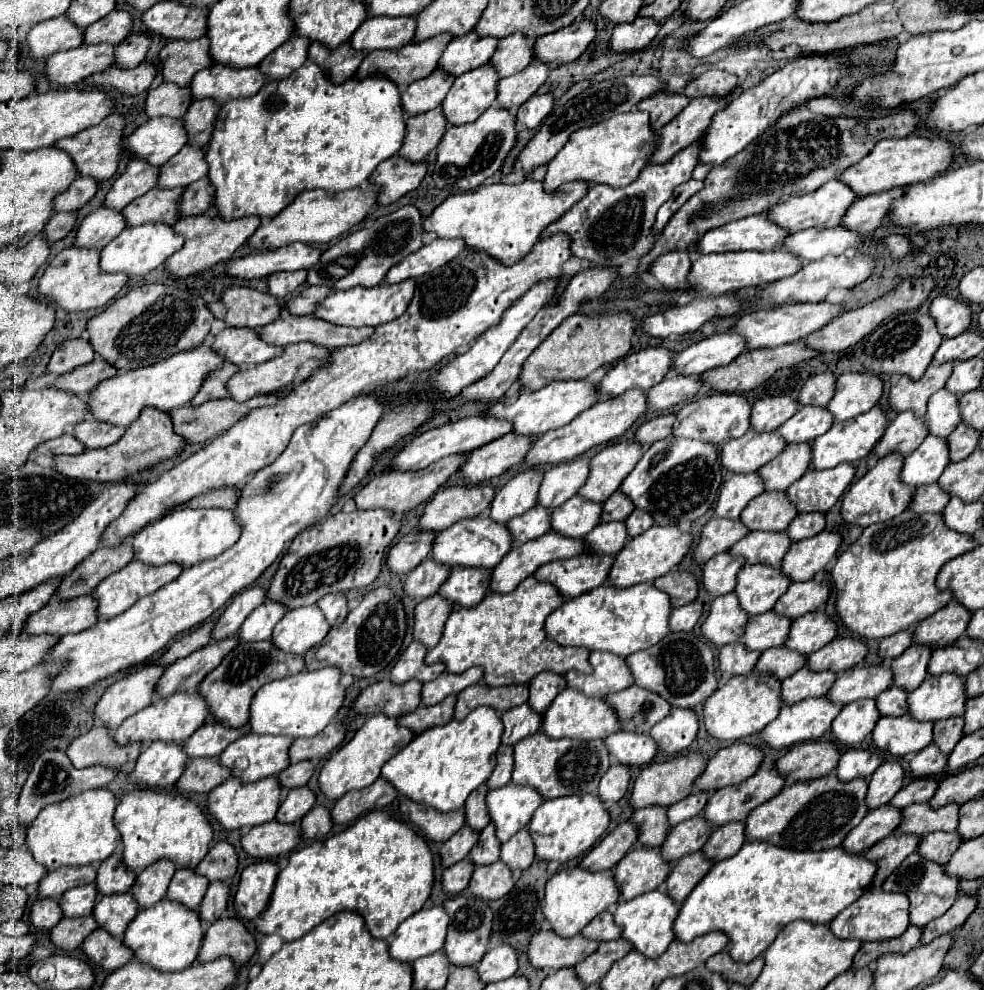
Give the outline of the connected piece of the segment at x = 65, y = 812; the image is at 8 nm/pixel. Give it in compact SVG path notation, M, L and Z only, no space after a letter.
M90 789L68 801L44 807L28 829L26 843L34 859L48 871L62 865L88 865L102 863L120 847L120 831L114 825L116 797L110 789Z

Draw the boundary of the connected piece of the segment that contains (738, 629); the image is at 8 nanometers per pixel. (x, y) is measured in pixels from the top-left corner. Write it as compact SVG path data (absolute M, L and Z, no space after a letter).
M732 591L712 601L710 615L702 625L702 633L714 645L728 645L734 643L736 639L742 639L746 623L748 615L744 613L744 609L740 609L736 593Z

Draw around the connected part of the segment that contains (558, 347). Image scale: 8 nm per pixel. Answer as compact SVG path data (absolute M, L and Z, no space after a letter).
M620 313L620 315L572 315L568 317L560 327L556 327L550 337L544 341L544 345L540 345L540 349L536 349L536 353L532 353L528 357L528 361L524 361L524 369L520 371L520 385L536 391L542 385L548 385L550 381L558 381L558 379L586 379L592 371L596 371L600 365L610 365L614 361L618 361L620 357L624 357L630 351L630 341L634 335L634 321L628 313Z

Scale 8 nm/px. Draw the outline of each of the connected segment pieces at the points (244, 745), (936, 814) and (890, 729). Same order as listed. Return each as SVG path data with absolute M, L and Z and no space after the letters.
M248 733L228 745L228 749L220 755L220 761L232 769L234 777L240 777L244 783L254 783L258 779L278 775L290 765L288 749L292 741L292 737Z
M914 803L908 805L902 813L902 823L898 825L898 833L916 833L926 835L932 831L956 831L958 827L958 811L960 803L950 803L940 809L932 809L930 803Z
M908 715L902 717L880 717L872 731L874 745L892 753L894 757L902 757L912 751L920 751L932 743L932 727L934 723L912 721Z

